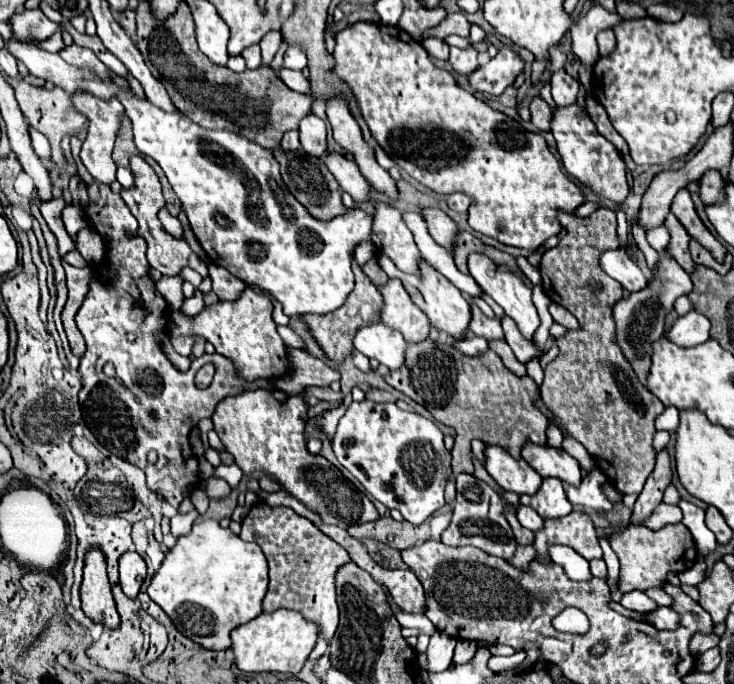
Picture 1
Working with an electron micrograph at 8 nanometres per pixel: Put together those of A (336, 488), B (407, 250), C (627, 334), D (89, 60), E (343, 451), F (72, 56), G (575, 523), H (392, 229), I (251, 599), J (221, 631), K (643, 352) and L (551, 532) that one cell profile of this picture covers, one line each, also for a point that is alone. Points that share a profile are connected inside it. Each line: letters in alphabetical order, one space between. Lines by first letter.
A
B H
C K
D F
E
G L
I J

